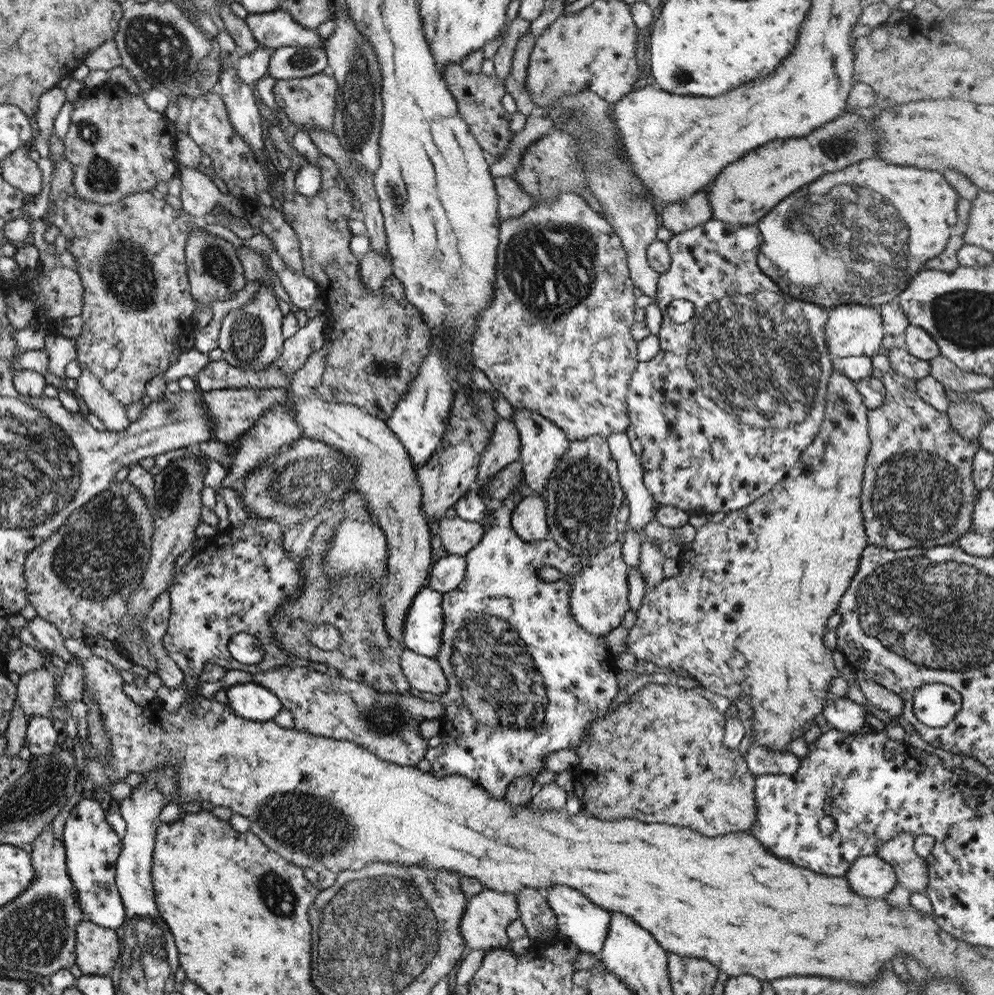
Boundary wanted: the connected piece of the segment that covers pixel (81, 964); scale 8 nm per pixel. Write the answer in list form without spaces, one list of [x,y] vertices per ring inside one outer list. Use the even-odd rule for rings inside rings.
[[[89,920],[75,927],[74,959],[83,975],[108,976],[119,956],[117,932]]]

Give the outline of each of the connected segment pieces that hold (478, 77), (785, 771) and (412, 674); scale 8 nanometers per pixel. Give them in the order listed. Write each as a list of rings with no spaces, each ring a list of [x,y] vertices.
[[[445,64],[442,77],[455,99],[458,115],[467,123],[469,132],[473,134],[486,157],[494,161],[503,156],[513,135],[509,131],[510,114],[503,109],[500,101],[505,92],[504,83],[493,74],[486,76],[480,72],[466,73],[458,64]]]
[[[750,742],[743,758],[749,774],[756,778],[764,775],[791,776],[799,769],[800,760],[788,750],[777,752]]]
[[[407,648],[398,656],[399,664],[411,690],[441,696],[446,691],[445,675],[435,658],[421,656]]]

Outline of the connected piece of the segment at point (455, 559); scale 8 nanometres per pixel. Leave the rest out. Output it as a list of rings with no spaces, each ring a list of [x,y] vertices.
[[[449,555],[438,559],[428,572],[426,585],[440,595],[453,590],[463,580],[465,559],[461,555]]]

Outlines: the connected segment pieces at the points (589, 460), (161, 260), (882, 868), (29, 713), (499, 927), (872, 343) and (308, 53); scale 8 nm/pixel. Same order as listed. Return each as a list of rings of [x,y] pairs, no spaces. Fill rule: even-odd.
[[[597,435],[588,436],[585,440],[569,440],[564,455],[548,478],[545,492],[547,537],[559,548],[564,548],[583,563],[595,552],[616,542],[615,514],[624,494],[615,459],[605,438]]]
[[[70,189],[70,192],[72,194],[71,198],[68,204],[63,205],[62,209],[64,210],[67,228],[74,236],[68,251],[75,259],[75,264],[77,264],[75,272],[79,276],[82,286],[80,315],[83,320],[83,327],[79,337],[73,340],[73,344],[76,345],[75,360],[79,363],[79,366],[83,365],[88,368],[99,379],[101,386],[111,394],[113,399],[117,400],[119,405],[127,408],[141,401],[141,397],[145,392],[145,384],[151,378],[155,378],[157,374],[161,375],[169,365],[172,365],[177,360],[177,357],[181,354],[180,350],[178,350],[177,340],[192,333],[193,322],[191,314],[196,309],[196,303],[189,293],[187,270],[184,264],[184,246],[190,232],[196,228],[197,224],[194,220],[195,218],[187,214],[183,209],[173,209],[169,204],[165,203],[164,199],[157,199],[148,191],[128,194],[115,204],[86,202],[86,200],[81,200],[79,196],[75,196],[72,189]]]
[[[876,854],[857,857],[844,876],[849,889],[863,898],[882,898],[897,885],[893,868]]]
[[[37,669],[20,675],[16,684],[16,696],[25,718],[48,717],[53,692],[53,679],[49,670]]]
[[[482,889],[466,900],[458,931],[469,950],[504,948],[508,942],[507,925],[518,918],[516,895]]]
[[[853,303],[828,308],[826,313],[827,320],[823,332],[823,342],[825,342],[828,354],[842,359],[852,356],[871,357],[873,354],[882,352],[880,343],[884,336],[884,330],[880,311],[873,310],[870,306]]]
[[[285,46],[273,49],[267,73],[274,80],[289,80],[321,73],[326,66],[326,54],[321,48]]]

